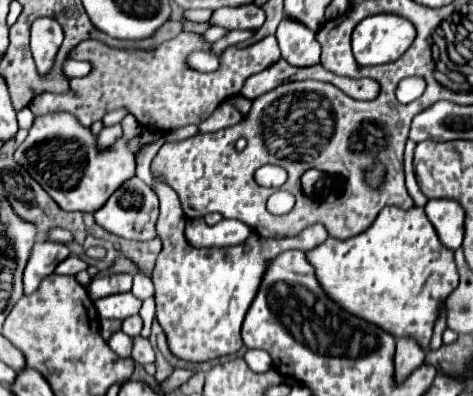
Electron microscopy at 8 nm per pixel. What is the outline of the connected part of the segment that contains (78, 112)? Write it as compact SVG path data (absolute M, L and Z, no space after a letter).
M179 33L175 39L159 45L153 51L111 49L101 41L87 39L79 43L79 47L75 47L75 51L67 59L89 61L93 65L93 71L87 77L71 79L73 93L37 95L31 101L29 109L33 111L35 117L51 115L51 113L71 113L85 127L89 127L95 121L99 121L105 113L123 107L135 115L139 125L155 127L167 133L171 129L179 129L189 123L205 121L221 101L241 91L243 81L247 77L263 71L281 58L276 36L269 35L245 49L227 47L223 53L217 55L219 69L213 73L201 73L187 67L187 55L191 55L191 51L211 53L211 49L213 43L205 41L205 37L199 33Z

